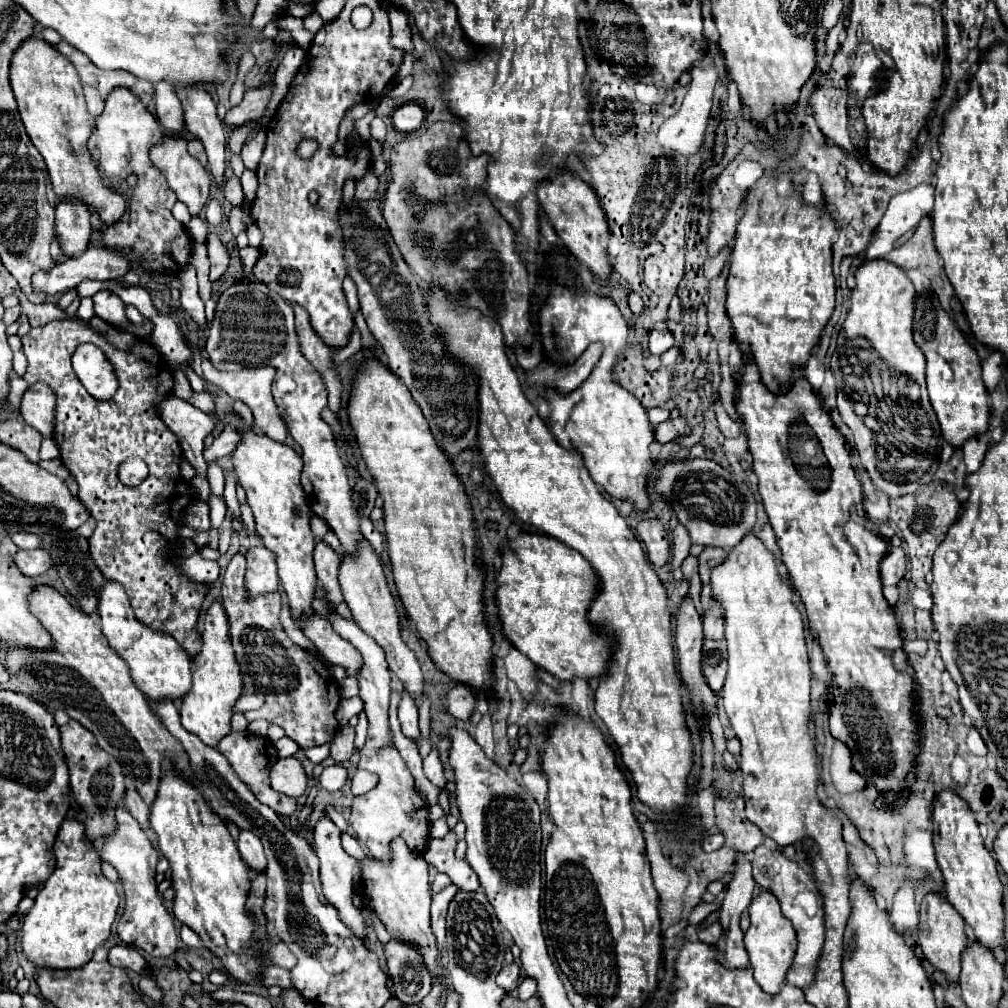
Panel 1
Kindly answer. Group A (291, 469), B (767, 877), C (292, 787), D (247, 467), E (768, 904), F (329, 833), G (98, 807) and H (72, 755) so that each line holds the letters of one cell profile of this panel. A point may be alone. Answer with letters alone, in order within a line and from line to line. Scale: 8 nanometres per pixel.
A D
B
C
E
F
G H

